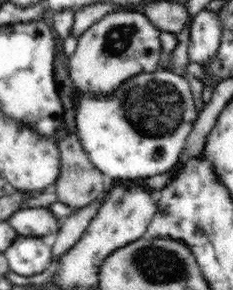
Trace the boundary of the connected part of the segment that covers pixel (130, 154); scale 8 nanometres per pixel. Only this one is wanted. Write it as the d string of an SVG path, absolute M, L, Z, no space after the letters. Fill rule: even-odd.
M166 69L139 72L120 83L112 95L77 93L76 99L76 135L108 181L142 181L170 171L199 116L186 78Z

